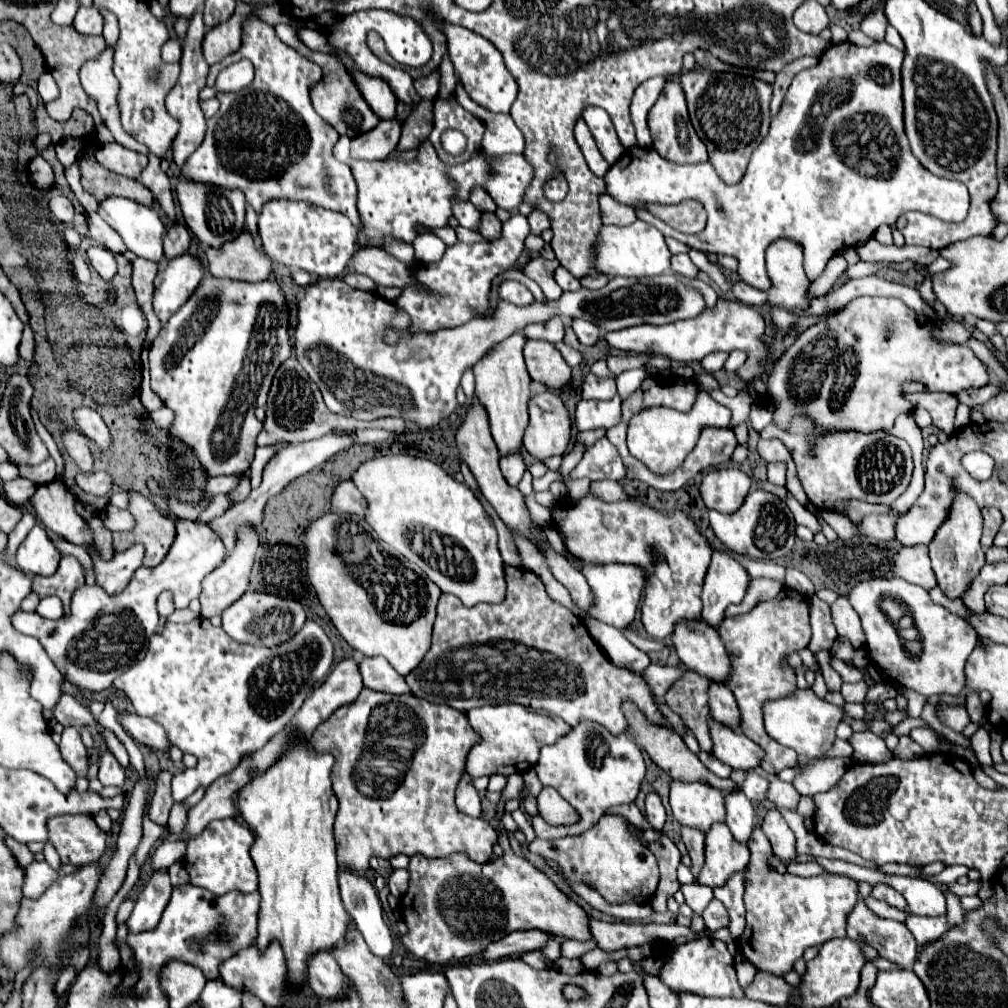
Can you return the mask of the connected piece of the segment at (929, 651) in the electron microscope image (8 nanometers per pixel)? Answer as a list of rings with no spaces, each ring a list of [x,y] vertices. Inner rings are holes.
[[[892,577],[892,579],[880,579],[880,581],[862,581],[856,585],[850,595],[850,605],[854,611],[860,615],[862,629],[866,633],[866,651],[868,657],[884,669],[886,677],[902,687],[910,687],[922,695],[934,695],[934,693],[948,693],[948,695],[958,695],[964,685],[966,685],[966,675],[964,675],[964,665],[972,649],[976,647],[978,633],[970,623],[960,619],[958,615],[950,613],[942,605],[936,605],[928,591],[924,591],[918,585],[912,585],[904,579]],[[886,597],[898,597],[908,609],[914,619],[914,627],[920,633],[922,649],[918,655],[912,655],[906,647],[904,641],[900,639],[896,627],[892,621],[886,617],[886,613],[880,609],[880,601]]]

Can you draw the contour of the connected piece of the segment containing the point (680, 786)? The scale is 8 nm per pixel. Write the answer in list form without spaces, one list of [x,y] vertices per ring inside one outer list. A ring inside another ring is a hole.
[[[680,783],[670,785],[670,807],[676,821],[684,827],[696,827],[702,833],[710,831],[710,825],[724,823],[724,795],[704,783]]]

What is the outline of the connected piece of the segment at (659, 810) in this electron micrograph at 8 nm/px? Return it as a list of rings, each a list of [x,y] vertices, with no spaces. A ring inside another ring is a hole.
[[[650,793],[646,797],[646,819],[652,825],[652,829],[662,829],[666,823],[666,811],[656,793]]]

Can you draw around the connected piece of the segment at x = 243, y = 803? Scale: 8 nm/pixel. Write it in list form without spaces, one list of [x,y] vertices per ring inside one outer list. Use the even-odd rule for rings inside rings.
[[[296,743],[274,767],[262,775],[254,775],[252,781],[238,791],[240,815],[252,827],[256,841],[250,849],[254,865],[260,877],[260,913],[258,913],[258,949],[266,949],[272,941],[278,941],[286,965],[288,981],[292,987],[306,987],[306,965],[316,953],[330,953],[334,947],[346,943],[346,931],[356,929],[348,911],[342,905],[338,891],[338,863],[336,863],[336,843],[332,835],[332,823],[338,811],[338,801],[332,791],[330,771],[334,759],[332,755],[312,755],[306,743]]]

